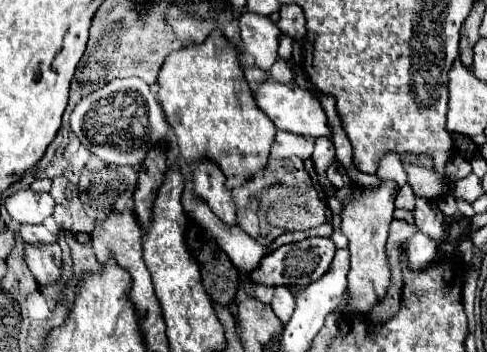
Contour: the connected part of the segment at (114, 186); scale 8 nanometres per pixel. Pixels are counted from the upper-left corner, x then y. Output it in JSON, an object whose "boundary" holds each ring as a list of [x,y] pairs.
{"boundary":[[[90,155],[86,167],[82,169],[80,183],[78,183],[82,205],[84,205],[86,213],[96,221],[102,221],[102,217],[106,215],[104,211],[132,207],[134,205],[134,187],[136,187],[136,171],[132,167],[108,165],[96,155]]]}

